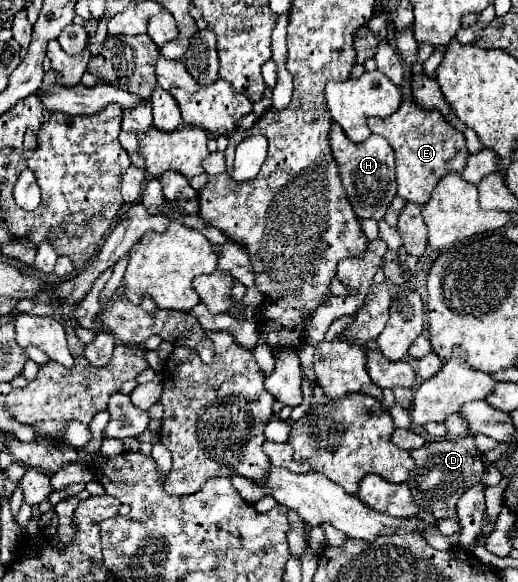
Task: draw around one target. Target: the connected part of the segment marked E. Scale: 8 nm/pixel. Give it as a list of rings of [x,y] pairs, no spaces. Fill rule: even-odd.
[[[404,102],[390,118],[370,118],[368,128],[384,136],[394,148],[396,156],[396,184],[398,196],[418,206],[430,200],[436,182],[450,172],[460,172],[468,160],[464,134],[442,118],[438,110],[422,110],[414,102]]]

